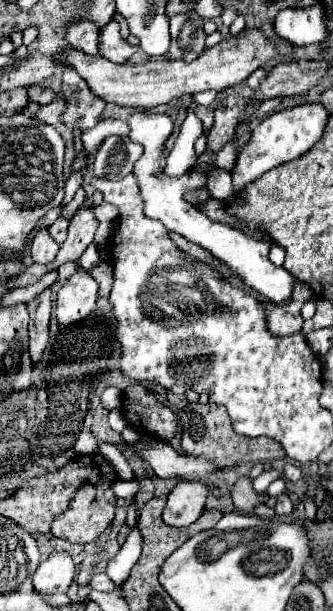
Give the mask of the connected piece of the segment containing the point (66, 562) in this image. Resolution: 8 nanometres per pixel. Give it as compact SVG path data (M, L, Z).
M53 553L47 561L39 563L33 575L33 585L39 595L67 593L73 577L75 577L73 559L67 553Z

